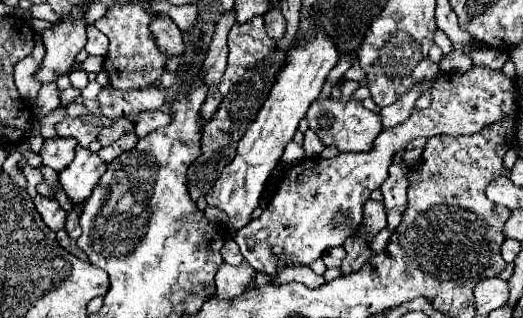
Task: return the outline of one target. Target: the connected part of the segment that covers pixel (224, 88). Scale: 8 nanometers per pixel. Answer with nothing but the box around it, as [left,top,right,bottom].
[219,16,275,96]

